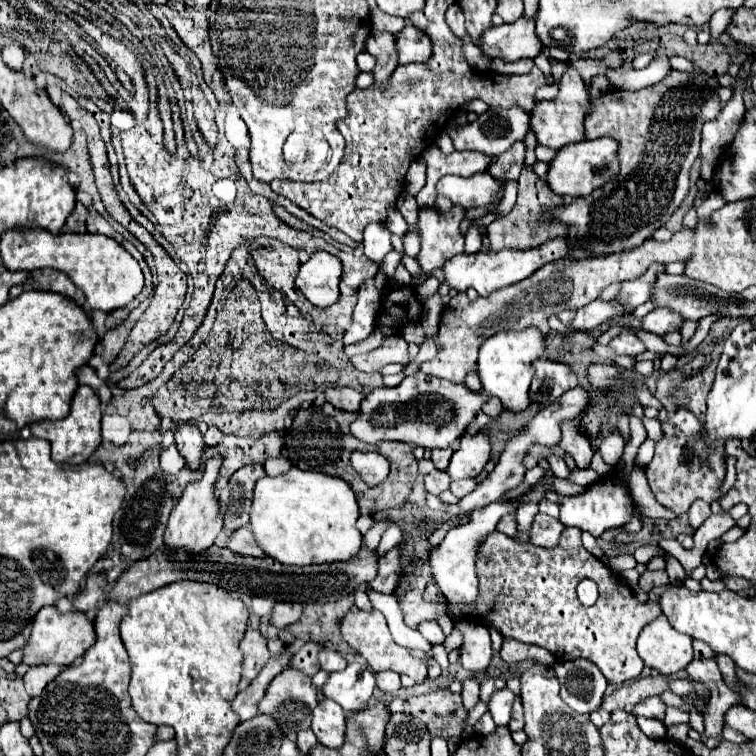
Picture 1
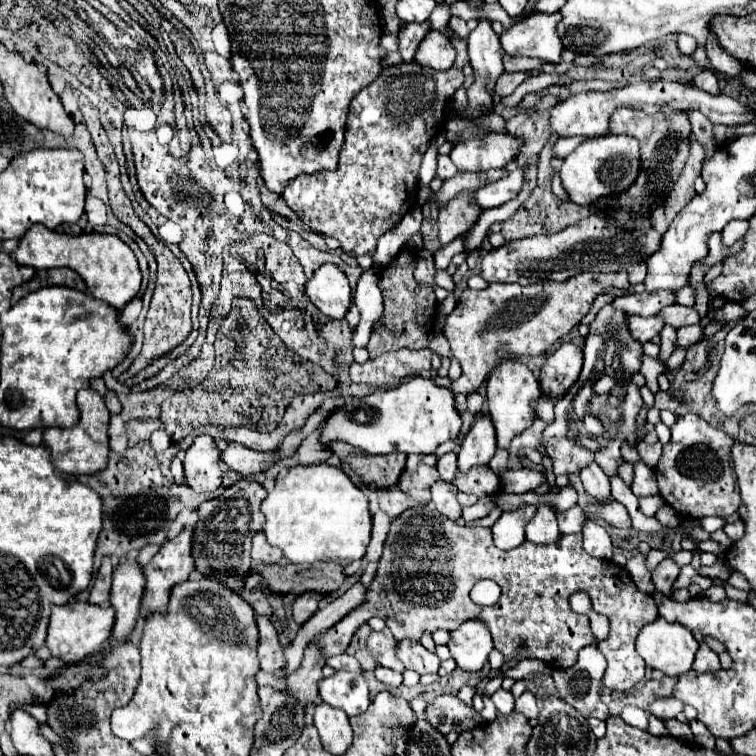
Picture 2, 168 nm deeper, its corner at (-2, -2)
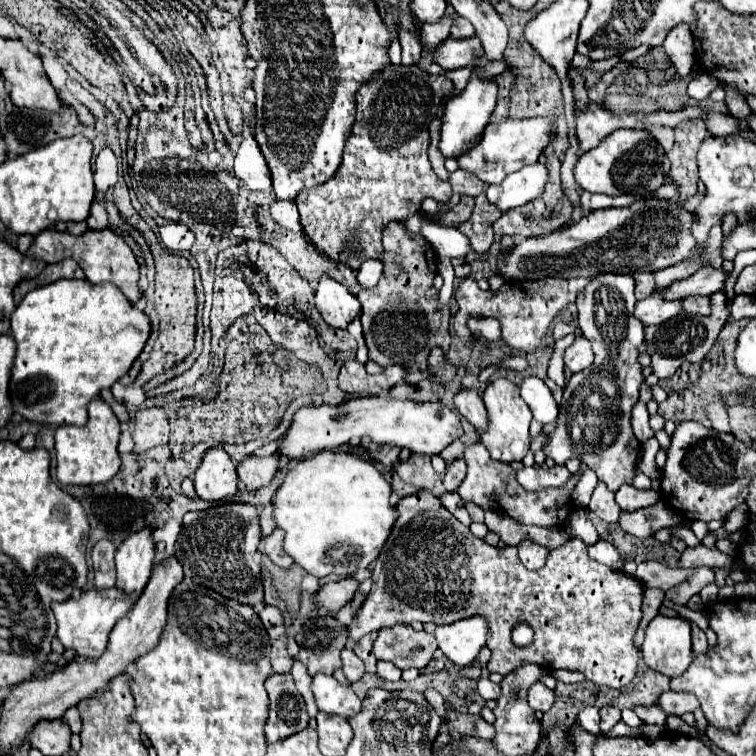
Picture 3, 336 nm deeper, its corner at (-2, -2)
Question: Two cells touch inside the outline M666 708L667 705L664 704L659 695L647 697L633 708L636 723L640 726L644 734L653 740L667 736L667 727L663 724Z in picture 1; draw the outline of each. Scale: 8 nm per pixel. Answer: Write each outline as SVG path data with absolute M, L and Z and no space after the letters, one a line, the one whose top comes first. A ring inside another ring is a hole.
M659 695L647 697L633 708L633 715L644 716L644 718L663 720L667 705L661 700Z
M637 716L636 723L640 726L640 729L646 734L646 736L652 738L653 740L658 740L660 738L665 738L666 735L666 725L663 724L663 720L656 720L650 718L644 718L644 716Z

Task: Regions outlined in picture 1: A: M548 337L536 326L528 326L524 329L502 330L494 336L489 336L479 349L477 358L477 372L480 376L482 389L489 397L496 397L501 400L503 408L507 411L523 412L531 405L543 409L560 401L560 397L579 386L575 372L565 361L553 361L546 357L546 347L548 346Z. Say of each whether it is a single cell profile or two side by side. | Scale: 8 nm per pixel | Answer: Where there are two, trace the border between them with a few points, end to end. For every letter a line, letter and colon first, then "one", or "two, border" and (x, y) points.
A: two, border (543, 357), (538, 358), (531, 365), (534, 370), (528, 390), (528, 398), (531, 404)

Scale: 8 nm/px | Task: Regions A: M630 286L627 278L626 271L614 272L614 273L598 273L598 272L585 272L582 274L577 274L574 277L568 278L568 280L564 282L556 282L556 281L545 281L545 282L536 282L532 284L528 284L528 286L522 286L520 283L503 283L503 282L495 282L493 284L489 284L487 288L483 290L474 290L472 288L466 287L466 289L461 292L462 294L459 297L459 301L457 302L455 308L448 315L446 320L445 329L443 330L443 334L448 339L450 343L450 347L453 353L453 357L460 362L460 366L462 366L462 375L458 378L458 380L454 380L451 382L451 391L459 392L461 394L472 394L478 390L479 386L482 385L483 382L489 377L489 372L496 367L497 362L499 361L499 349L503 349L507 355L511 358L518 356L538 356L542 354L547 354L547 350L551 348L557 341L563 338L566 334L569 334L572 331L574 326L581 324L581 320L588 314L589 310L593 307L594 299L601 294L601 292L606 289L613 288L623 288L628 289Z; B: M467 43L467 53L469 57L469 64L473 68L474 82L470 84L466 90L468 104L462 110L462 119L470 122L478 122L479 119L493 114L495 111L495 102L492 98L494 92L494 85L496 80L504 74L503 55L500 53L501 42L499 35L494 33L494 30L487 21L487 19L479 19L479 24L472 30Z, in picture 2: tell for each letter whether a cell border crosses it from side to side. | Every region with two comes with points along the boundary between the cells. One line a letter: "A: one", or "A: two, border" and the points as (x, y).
A: one
B: one

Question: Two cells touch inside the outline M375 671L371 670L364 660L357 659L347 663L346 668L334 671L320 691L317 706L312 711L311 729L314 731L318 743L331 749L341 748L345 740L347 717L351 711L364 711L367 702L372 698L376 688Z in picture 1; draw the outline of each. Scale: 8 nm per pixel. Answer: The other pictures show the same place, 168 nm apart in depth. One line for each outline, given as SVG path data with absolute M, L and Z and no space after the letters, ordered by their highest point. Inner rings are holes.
M357 659L347 663L346 668L341 669L341 671L331 672L320 694L322 697L337 702L349 715L351 711L364 711L367 708L367 702L372 698L376 686L375 671L371 670L364 660Z
M320 697L312 711L311 729L318 743L331 749L341 748L345 740L348 714L343 708L326 697Z

